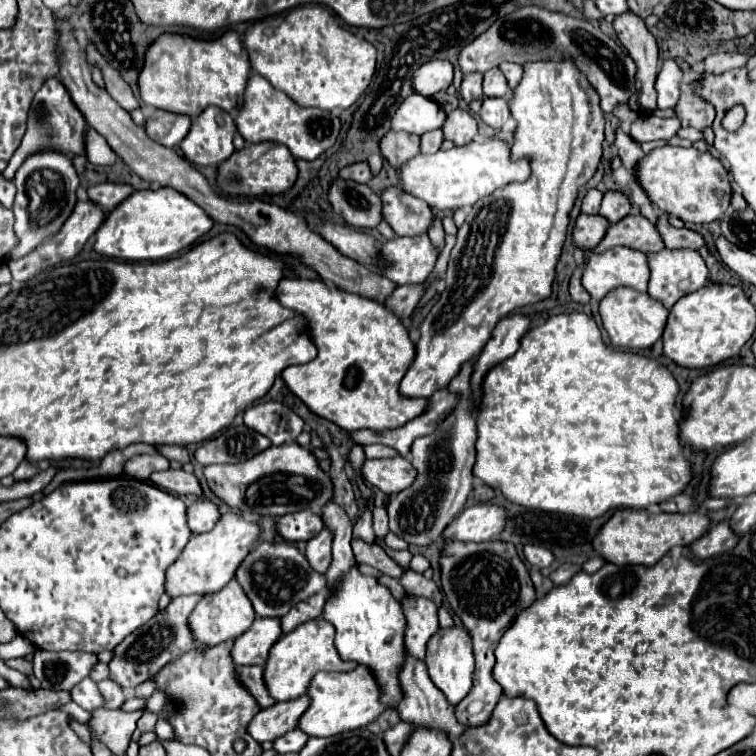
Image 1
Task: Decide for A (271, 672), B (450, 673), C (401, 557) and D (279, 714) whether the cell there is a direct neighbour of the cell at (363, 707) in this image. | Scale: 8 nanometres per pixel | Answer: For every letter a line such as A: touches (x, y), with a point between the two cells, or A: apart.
A: touches (328, 671)
B: apart
C: apart
D: touches (305, 710)

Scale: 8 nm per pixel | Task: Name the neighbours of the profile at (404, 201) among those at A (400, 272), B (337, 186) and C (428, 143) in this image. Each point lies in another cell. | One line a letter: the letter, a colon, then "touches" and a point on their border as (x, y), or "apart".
A: touches (410, 235)
B: touches (381, 206)
C: apart

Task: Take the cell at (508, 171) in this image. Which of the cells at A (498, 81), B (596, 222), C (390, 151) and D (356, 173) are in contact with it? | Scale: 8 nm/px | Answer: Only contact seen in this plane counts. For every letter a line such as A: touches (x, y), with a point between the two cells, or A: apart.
A: apart
B: apart
C: touches (407, 160)
D: apart

